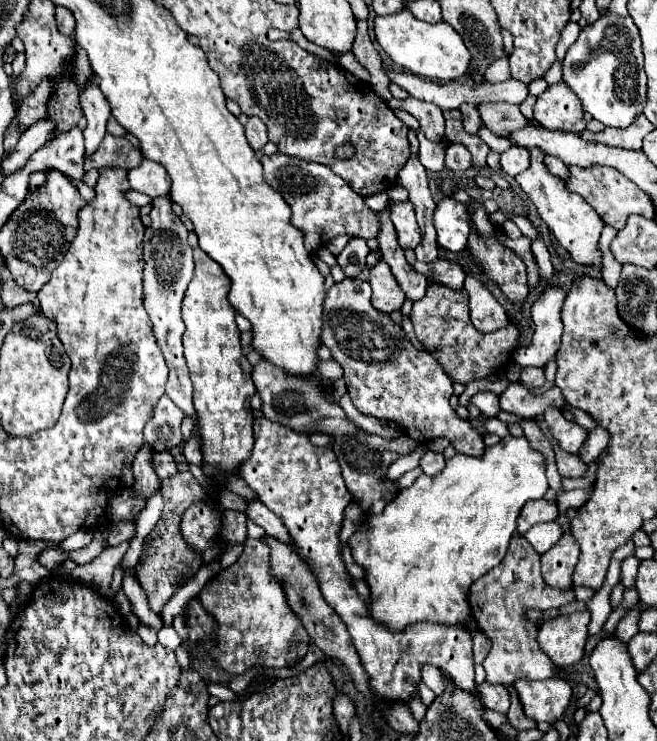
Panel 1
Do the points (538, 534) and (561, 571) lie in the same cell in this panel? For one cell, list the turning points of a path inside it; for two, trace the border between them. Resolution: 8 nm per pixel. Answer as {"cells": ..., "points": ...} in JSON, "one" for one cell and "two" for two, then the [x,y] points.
{"cells":"two","points":[[540,556],[543,555],[543,553],[546,553],[549,549],[551,549],[553,545],[556,545],[559,542],[559,539],[563,536],[564,532]]}

